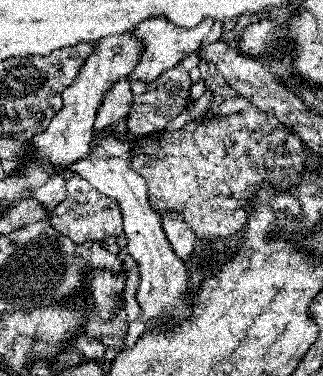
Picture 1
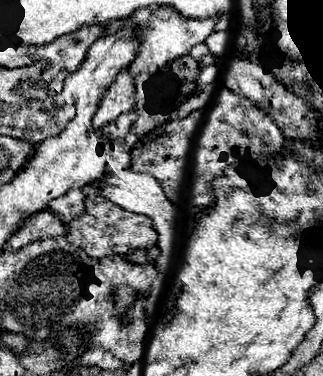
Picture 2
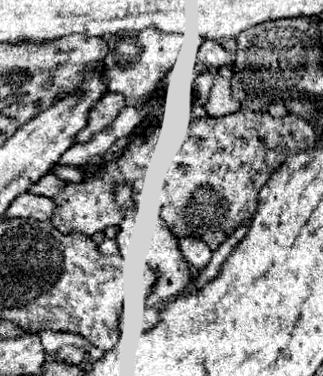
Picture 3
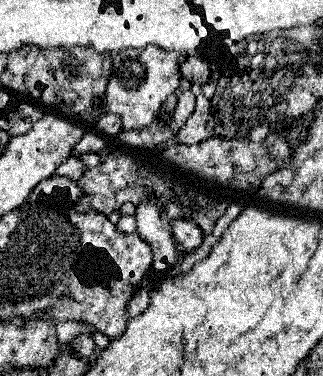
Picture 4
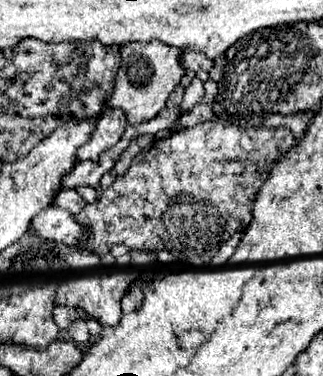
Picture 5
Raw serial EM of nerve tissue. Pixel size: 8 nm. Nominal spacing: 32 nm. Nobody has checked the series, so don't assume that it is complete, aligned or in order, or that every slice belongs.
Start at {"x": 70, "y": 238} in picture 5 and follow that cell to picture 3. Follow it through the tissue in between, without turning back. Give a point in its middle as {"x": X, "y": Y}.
{"x": 29, "y": 206}

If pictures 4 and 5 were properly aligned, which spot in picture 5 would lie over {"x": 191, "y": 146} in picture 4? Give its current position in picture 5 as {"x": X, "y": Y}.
{"x": 201, "y": 127}

